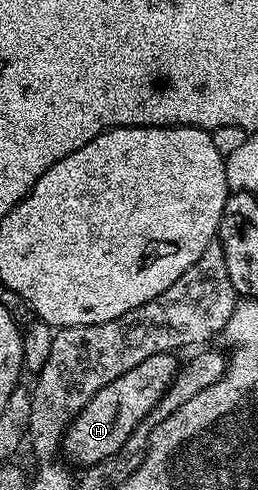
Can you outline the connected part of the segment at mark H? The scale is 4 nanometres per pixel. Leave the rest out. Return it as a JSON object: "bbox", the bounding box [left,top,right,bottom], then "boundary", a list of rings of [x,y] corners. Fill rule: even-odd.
{"bbox":[62,352,178,466],"boundary":[[[170,352],[154,354],[146,358],[146,362],[134,366],[134,370],[126,370],[126,374],[114,378],[114,382],[102,386],[64,430],[62,452],[69,456],[67,459],[73,465],[91,466],[124,449],[130,434],[149,419],[148,411],[151,413],[155,409],[171,386],[178,371],[176,358]]]}

